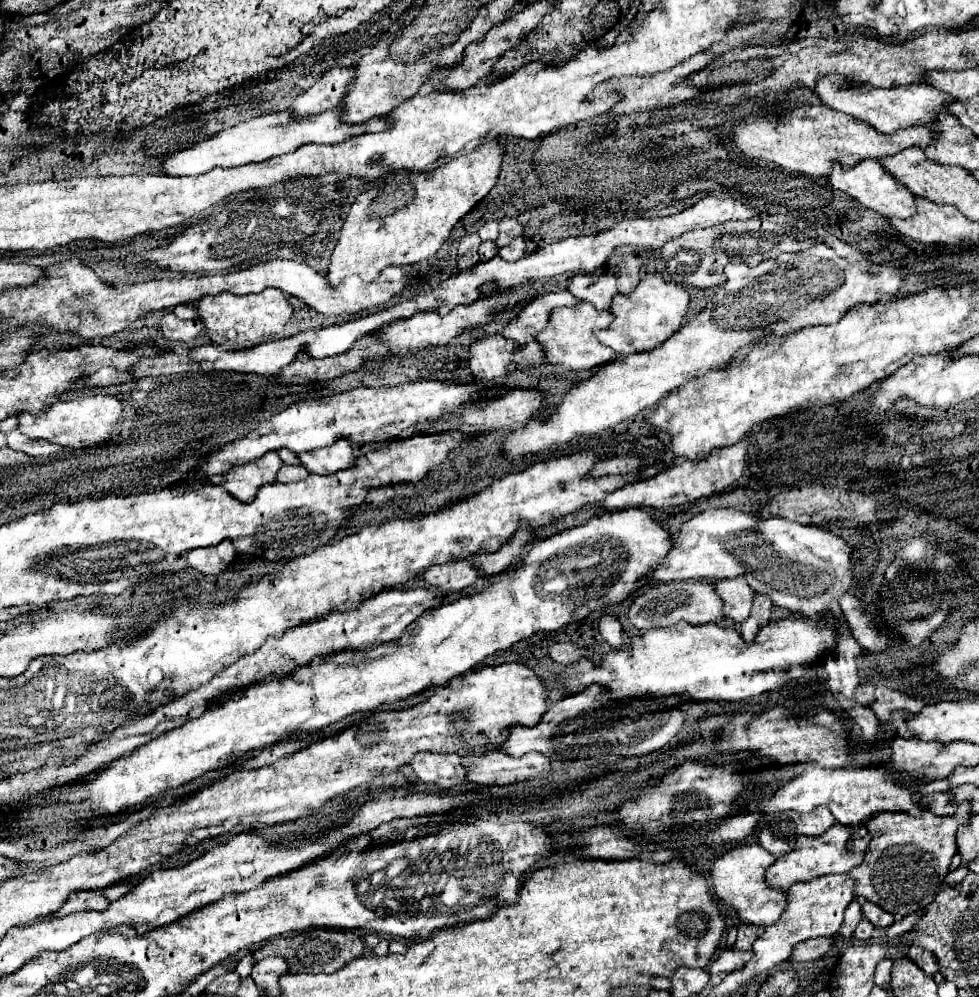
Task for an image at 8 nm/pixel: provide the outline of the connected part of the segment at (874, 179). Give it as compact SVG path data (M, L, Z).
M861 160L859 164L855 164L847 170L839 162L833 162L829 182L833 188L849 194L859 204L879 212L885 218L891 218L891 216L909 218L913 214L913 192L909 192L909 188L905 188L903 184L897 184L897 180L893 180L893 176L889 172L885 172L877 160Z

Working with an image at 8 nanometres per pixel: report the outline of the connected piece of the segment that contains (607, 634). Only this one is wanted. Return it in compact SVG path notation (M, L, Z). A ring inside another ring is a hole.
M609 614L601 616L599 618L599 632L601 632L603 640L613 648L621 648L625 644L621 622L615 616L609 616Z

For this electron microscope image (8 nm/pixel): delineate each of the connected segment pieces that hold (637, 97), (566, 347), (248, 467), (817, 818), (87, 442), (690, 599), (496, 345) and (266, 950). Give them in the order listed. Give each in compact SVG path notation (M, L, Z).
M695 54L689 60L665 70L665 72L657 72L657 74L649 74L649 76L627 76L627 78L619 78L619 80L609 80L609 84L605 84L605 88L617 88L623 90L625 98L619 100L605 116L613 116L613 114L631 114L637 110L649 110L649 108L657 108L657 106L671 106L671 104L681 104L689 98L699 96L699 92L705 92L707 88L699 88L695 86L689 76L703 70L705 66L709 66L715 60L713 54Z
M579 300L579 304L571 308L555 308L547 326L535 336L535 340L541 344L545 360L549 364L561 364L569 370L591 370L597 366L607 364L615 358L615 352L607 346L603 346L597 336L593 334L595 328L607 328L611 324L613 316L609 316L607 310L595 310L593 304Z
M270 451L265 456L259 458L259 460L253 460L249 464L243 464L243 466L233 466L231 470L227 470L223 474L223 480L219 484L219 476L211 476L209 480L217 486L223 486L229 490L231 496L235 496L237 500L241 502L249 502L253 500L255 492L235 492L235 490L257 490L259 486L267 484L267 482L273 482L279 468L281 468L281 458L276 451Z
M821 806L809 814L797 812L775 812L773 816L765 816L765 824L759 830L759 844L769 850L775 858L789 854L797 836L819 836L827 832L835 824L829 808Z
M85 396L79 400L57 402L53 404L53 408L49 408L49 412L43 412L41 416L21 414L17 416L19 420L17 428L29 438L43 438L47 442L69 446L69 448L87 448L97 442L103 442L107 434L113 432L121 412L123 412L123 404L113 396Z
M697 580L697 582L669 582L661 586L651 586L633 598L633 604L629 608L629 622L639 630L667 628L681 620L689 624L723 622L721 598L713 592L713 586L709 582Z
M501 334L477 338L469 346L469 368L473 370L475 380L491 382L505 376L513 350L513 340L507 340Z
M319 928L319 930L311 930L311 932L301 932L295 934L291 938L273 938L265 944L261 944L255 952L253 958L261 960L267 956L283 956L289 962L289 972L297 974L297 972L305 972L305 974L333 974L337 970L341 970L343 966L347 966L349 962L353 962L355 958L365 954L365 944L361 940L359 934L351 932L351 930L329 930L329 928Z

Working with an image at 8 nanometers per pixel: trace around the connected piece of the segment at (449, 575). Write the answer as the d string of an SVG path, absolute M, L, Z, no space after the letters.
M471 560L463 562L447 562L439 566L431 566L423 578L431 588L437 590L451 590L451 592L461 592L463 588L475 584L475 580L481 574L477 572L475 564Z

